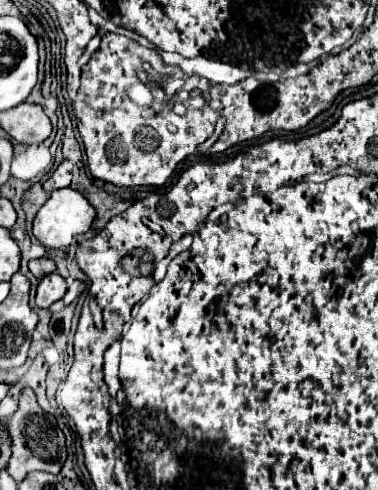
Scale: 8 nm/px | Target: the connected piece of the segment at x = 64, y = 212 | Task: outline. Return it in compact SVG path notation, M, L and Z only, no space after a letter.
M60 188L60 190L54 190L46 200L46 204L38 210L34 218L34 236L48 248L66 248L74 242L74 236L90 230L94 216L96 216L96 210L80 192L72 188Z

